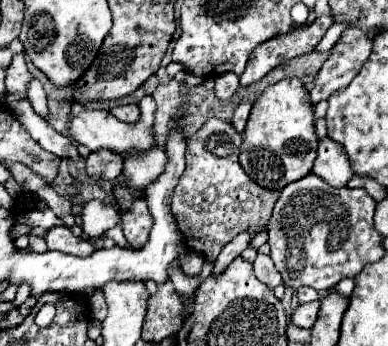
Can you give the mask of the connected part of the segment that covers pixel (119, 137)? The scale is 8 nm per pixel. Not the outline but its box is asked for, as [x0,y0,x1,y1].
[68,96,156,154]

